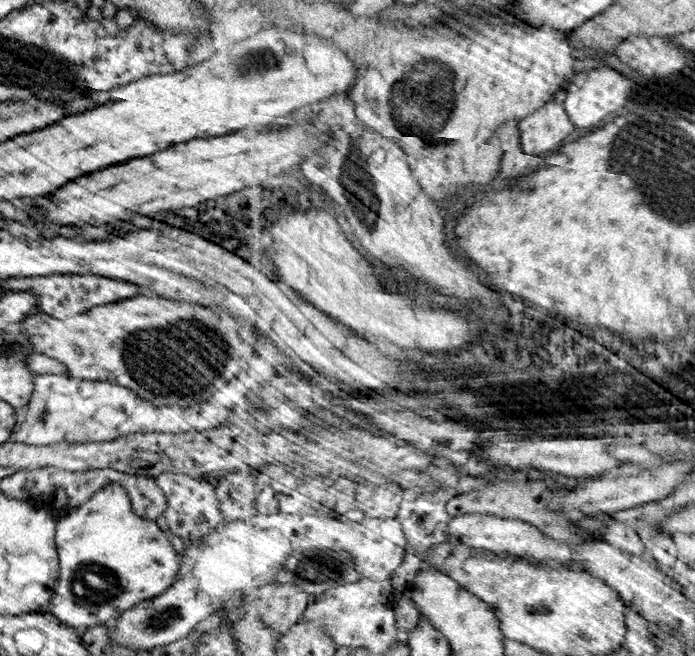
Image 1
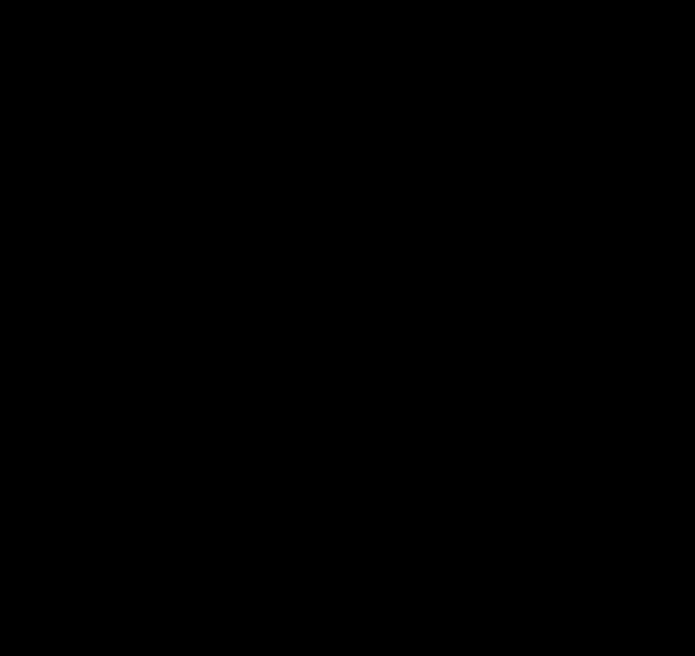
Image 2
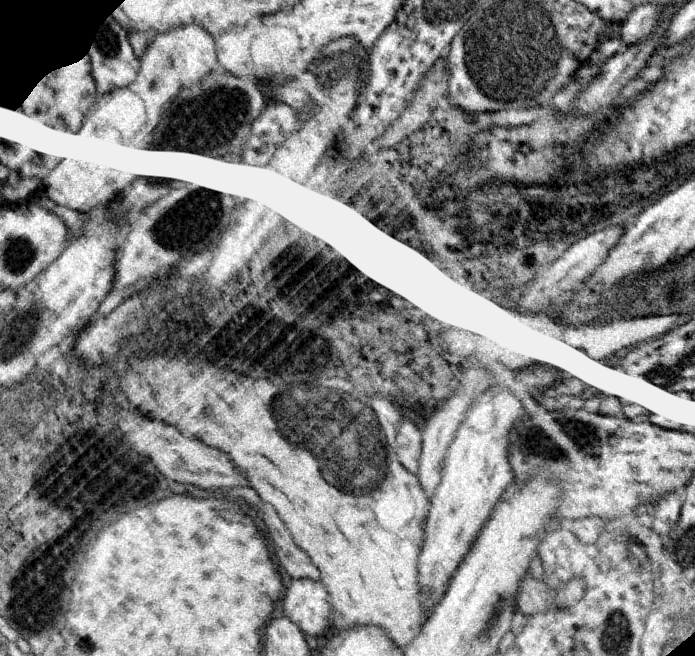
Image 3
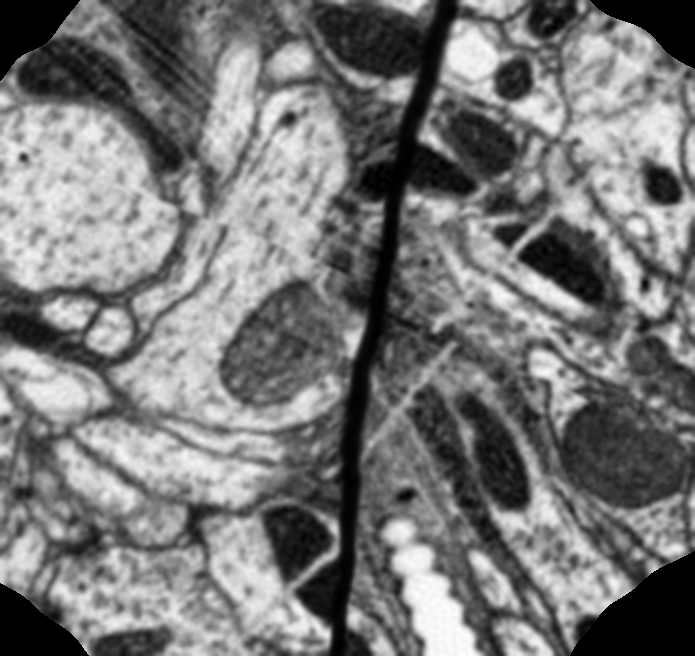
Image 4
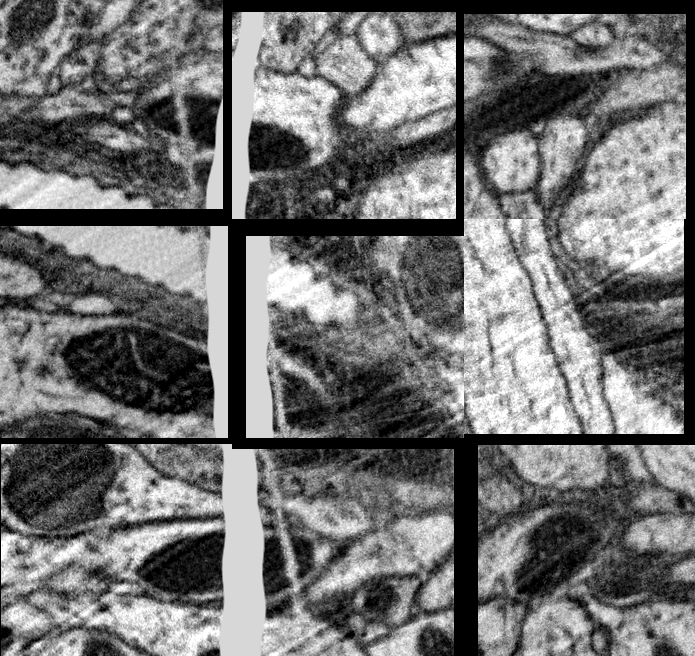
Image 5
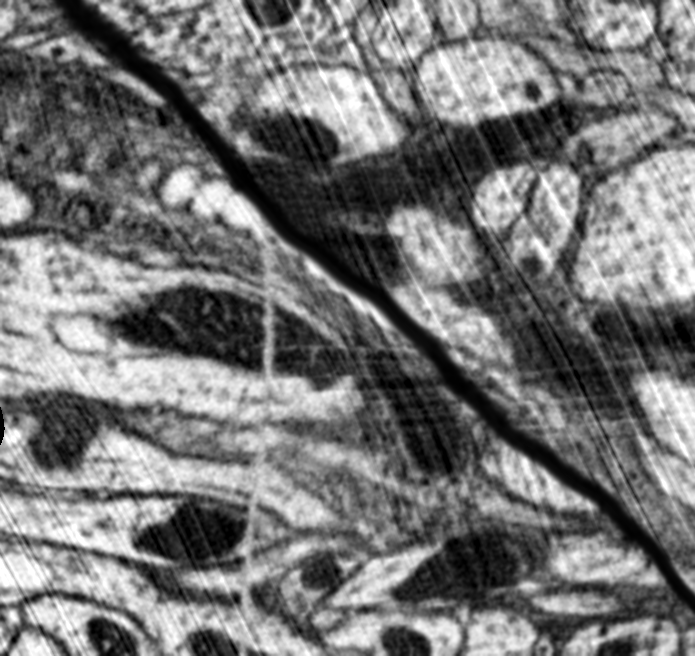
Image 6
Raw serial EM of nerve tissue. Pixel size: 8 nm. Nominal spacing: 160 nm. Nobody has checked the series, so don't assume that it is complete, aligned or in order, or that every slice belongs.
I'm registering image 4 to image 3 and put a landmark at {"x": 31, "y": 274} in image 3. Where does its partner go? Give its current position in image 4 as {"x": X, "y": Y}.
{"x": 369, "y": 13}

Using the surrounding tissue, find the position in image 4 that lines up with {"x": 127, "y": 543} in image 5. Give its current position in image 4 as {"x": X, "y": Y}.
{"x": 614, "y": 350}

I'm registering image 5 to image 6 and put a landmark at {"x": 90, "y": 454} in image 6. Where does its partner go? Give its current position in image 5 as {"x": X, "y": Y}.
{"x": 86, "y": 493}

